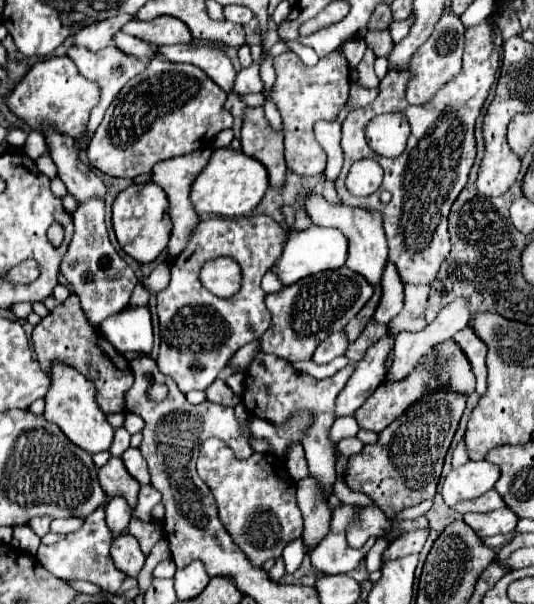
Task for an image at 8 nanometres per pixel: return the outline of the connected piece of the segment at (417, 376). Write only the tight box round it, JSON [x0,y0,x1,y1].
[356,342,474,432]

